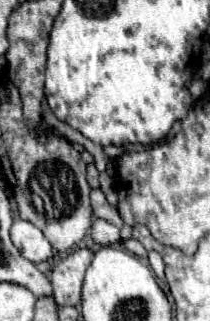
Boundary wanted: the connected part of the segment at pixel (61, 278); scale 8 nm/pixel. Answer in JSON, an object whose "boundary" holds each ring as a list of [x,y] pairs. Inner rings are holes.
{"boundary":[[[78,249],[58,261],[52,269],[52,287],[54,287],[54,299],[56,305],[80,305],[80,289],[82,289],[82,279],[86,267],[92,263],[94,253],[90,249]]]}

